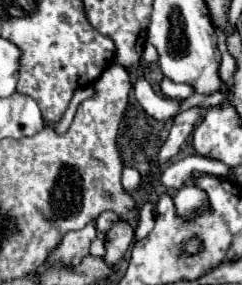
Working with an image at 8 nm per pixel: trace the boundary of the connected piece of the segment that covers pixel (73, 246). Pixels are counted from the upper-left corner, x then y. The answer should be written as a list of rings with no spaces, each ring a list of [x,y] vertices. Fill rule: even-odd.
[[[89,222],[81,230],[67,232],[61,242],[49,252],[43,268],[47,268],[47,264],[55,264],[55,260],[63,260],[63,264],[79,264],[83,256],[89,256],[89,244],[95,240],[95,236],[95,222]]]

